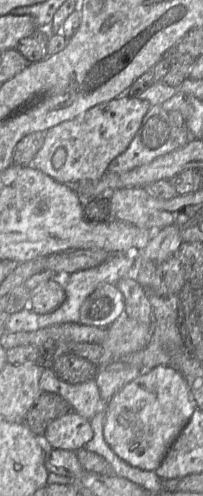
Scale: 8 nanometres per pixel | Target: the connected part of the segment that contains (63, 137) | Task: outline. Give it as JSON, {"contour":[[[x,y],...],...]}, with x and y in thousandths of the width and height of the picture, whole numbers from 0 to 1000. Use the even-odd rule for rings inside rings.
{"contour":[[[626,190],[498,206],[374,238],[241,258],[148,333],[276,367],[340,375],[394,365],[483,363],[527,345],[542,327],[626,300],[739,214],[719,202]],[[286,298],[320,302],[325,321],[305,337],[276,341],[251,323]]]}

